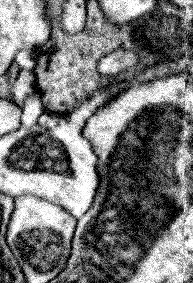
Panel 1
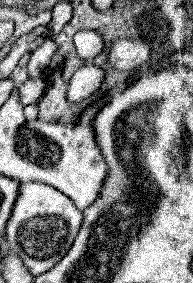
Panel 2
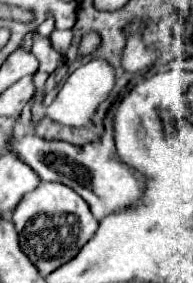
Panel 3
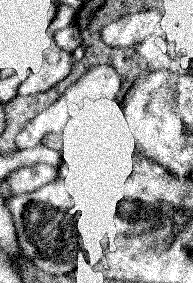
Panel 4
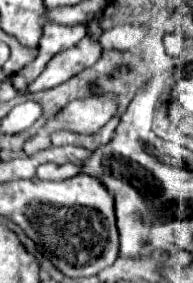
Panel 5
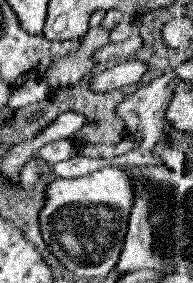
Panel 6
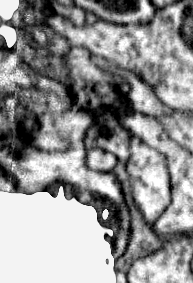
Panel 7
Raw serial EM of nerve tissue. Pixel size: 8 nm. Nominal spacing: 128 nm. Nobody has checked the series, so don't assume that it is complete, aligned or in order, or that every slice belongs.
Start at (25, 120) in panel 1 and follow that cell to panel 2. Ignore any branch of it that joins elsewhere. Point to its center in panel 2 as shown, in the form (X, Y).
(29, 93)

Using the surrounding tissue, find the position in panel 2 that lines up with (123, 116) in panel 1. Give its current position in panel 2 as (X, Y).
(118, 104)

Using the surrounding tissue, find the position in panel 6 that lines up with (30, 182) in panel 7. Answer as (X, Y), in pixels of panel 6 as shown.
(160, 190)

